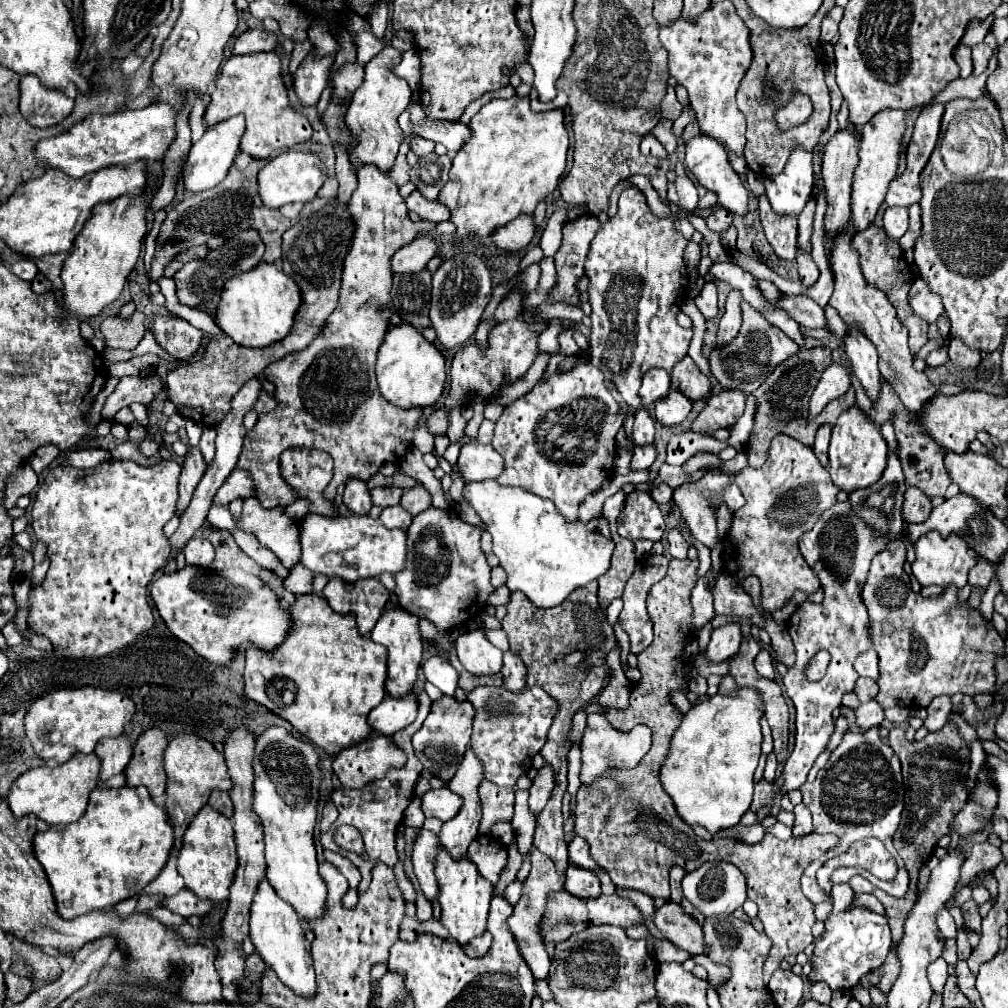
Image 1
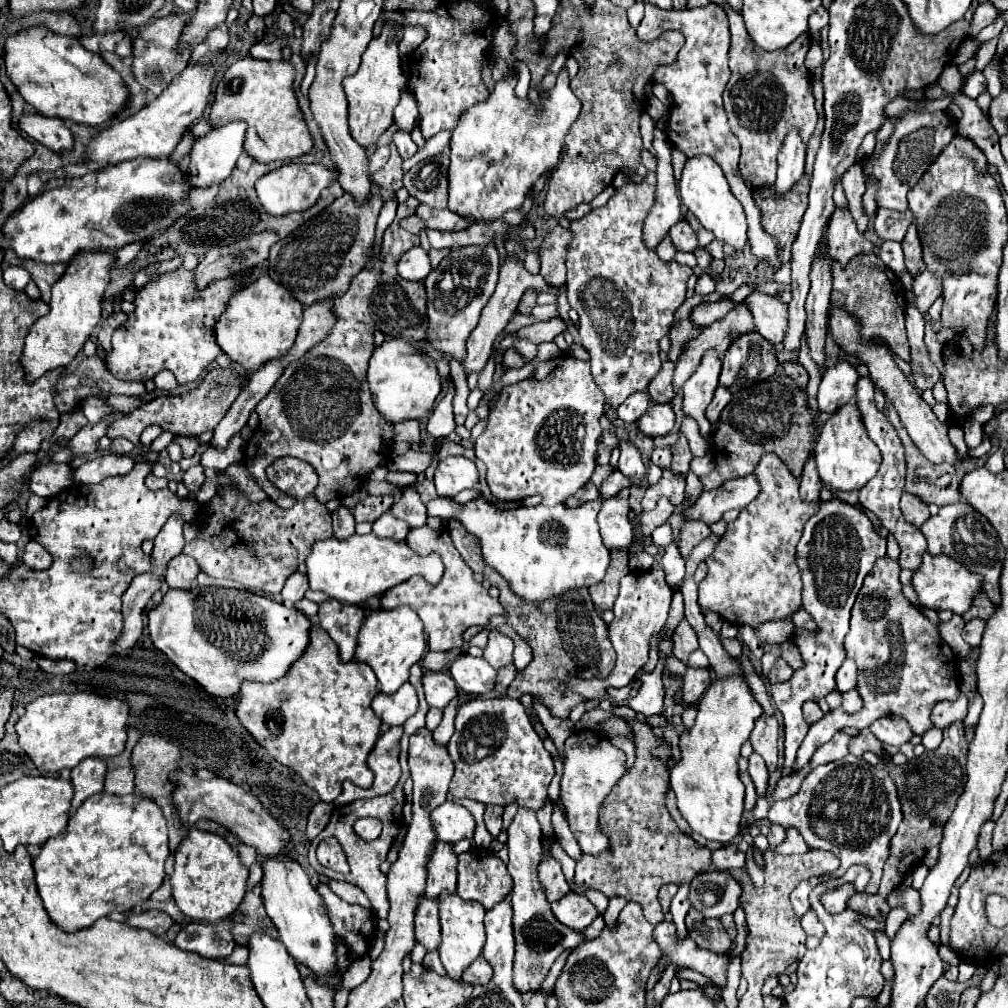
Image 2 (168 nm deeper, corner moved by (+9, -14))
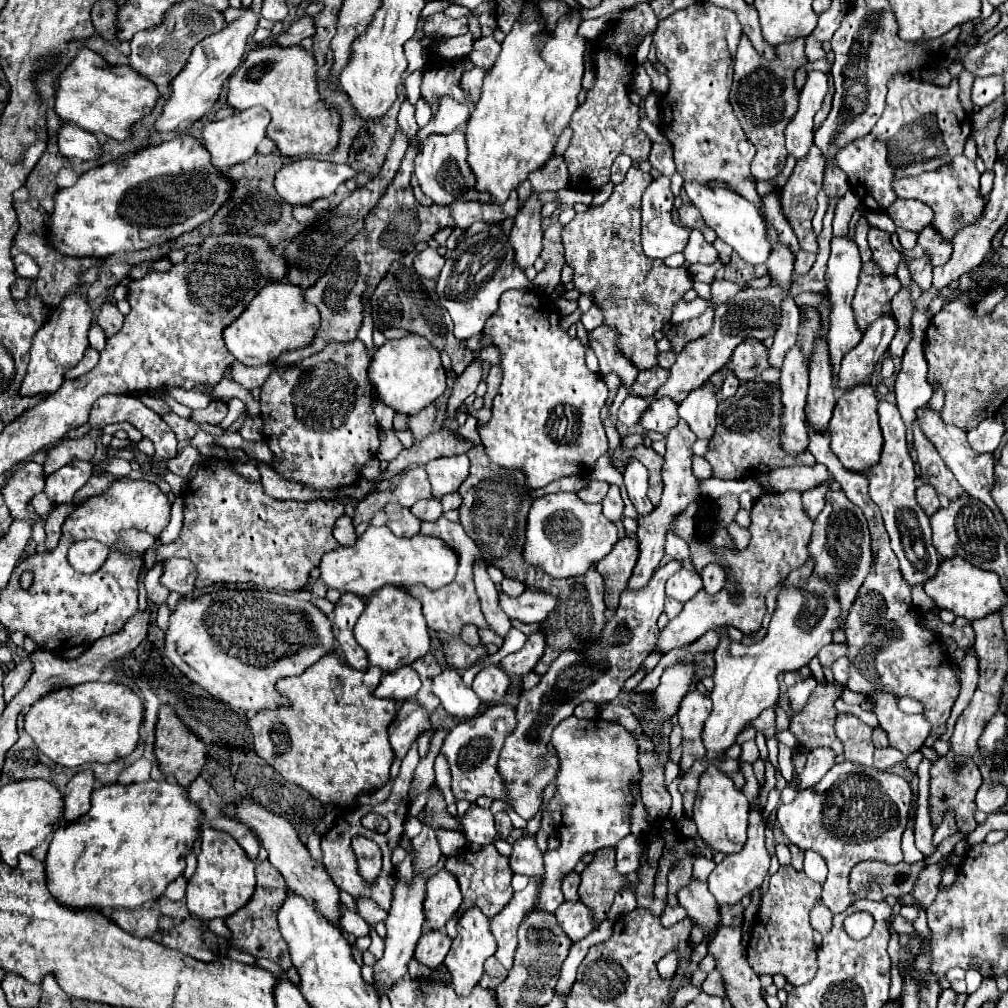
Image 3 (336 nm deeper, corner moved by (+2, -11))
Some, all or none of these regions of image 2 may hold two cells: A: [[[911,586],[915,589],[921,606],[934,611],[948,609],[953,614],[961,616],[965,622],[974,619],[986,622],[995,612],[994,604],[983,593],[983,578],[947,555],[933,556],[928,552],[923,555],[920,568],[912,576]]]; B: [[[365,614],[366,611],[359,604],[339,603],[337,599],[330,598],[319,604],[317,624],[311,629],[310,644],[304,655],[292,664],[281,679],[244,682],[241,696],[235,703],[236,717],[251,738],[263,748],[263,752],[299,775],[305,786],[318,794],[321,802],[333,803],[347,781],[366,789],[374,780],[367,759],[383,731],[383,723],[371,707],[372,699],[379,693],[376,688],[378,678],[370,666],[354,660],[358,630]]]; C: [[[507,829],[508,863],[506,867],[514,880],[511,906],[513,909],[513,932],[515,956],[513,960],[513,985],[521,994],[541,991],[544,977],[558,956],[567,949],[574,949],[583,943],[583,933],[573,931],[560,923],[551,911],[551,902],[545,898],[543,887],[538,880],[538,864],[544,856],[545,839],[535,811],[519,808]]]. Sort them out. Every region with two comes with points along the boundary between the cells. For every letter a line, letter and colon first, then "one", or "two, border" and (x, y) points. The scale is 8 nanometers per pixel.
A: two, border (982, 592), (973, 599), (968, 610), (961, 616)
B: two, border (317, 623), (337, 647), (339, 659), (342, 662), (353, 660)
C: one

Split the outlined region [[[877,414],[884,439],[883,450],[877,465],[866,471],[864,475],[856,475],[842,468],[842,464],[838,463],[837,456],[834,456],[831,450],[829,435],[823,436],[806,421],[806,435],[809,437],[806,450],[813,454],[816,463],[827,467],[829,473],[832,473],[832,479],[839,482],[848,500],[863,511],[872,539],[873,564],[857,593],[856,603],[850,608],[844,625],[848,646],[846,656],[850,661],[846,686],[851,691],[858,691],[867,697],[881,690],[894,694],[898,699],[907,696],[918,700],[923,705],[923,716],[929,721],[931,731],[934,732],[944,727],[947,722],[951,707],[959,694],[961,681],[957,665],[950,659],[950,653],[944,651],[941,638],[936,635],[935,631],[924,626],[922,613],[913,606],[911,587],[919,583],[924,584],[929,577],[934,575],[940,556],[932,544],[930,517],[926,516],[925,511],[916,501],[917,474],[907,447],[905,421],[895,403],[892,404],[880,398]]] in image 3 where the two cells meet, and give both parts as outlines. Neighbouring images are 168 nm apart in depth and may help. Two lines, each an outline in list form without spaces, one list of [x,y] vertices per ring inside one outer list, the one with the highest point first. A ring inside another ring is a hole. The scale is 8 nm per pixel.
[[[880,398],[877,414],[884,439],[883,450],[877,465],[866,471],[864,476],[868,480],[869,497],[881,511],[886,532],[890,536],[891,549],[899,559],[901,573],[912,587],[915,584],[924,584],[934,575],[940,556],[932,544],[930,517],[926,516],[925,511],[916,501],[917,474],[907,447],[905,421],[895,403]]]
[[[806,421],[806,435],[809,437],[806,450],[813,454],[816,463],[821,463],[827,467],[829,473],[832,473],[832,479],[839,482],[848,500],[851,500],[863,511],[872,539],[873,564],[859,593],[857,593],[856,603],[850,608],[844,625],[848,646],[846,656],[850,661],[850,672],[846,686],[851,691],[858,691],[867,697],[881,690],[894,694],[898,699],[905,696],[914,698],[923,705],[922,713],[925,720],[929,721],[931,731],[938,731],[947,722],[951,707],[955,703],[961,688],[957,665],[950,659],[950,653],[944,651],[941,638],[936,635],[935,631],[924,626],[922,613],[913,606],[911,586],[901,573],[899,559],[891,549],[890,536],[886,532],[881,511],[869,497],[866,476],[856,475],[854,472],[842,468],[842,464],[838,463],[837,456],[834,456],[831,450],[829,435],[823,436],[808,421]]]

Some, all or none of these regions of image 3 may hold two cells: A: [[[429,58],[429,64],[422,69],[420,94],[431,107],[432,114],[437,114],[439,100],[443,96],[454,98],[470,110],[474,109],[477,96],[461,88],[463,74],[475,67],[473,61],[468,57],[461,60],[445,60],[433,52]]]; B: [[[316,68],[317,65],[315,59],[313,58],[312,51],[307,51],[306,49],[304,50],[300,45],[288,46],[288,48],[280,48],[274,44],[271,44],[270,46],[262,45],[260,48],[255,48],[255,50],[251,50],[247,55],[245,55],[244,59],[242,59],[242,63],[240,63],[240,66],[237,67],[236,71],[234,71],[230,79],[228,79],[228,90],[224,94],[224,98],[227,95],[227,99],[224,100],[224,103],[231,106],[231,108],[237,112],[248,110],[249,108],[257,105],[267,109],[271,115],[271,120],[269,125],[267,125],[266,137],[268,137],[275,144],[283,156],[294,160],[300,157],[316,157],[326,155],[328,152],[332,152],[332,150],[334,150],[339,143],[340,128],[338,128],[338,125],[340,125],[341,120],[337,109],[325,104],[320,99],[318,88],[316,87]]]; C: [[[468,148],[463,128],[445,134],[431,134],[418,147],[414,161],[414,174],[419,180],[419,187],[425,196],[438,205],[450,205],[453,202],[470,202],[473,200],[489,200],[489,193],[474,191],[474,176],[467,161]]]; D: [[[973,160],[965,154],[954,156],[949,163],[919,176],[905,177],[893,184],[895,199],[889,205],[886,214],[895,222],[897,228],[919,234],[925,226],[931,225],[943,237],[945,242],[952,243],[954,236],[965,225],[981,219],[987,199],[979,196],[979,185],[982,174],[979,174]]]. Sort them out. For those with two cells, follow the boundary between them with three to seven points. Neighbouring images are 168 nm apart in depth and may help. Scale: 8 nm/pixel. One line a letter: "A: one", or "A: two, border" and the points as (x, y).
A: one
B: one
C: one
D: two, border (895, 198), (913, 198), (922, 201), (932, 211), (930, 224)

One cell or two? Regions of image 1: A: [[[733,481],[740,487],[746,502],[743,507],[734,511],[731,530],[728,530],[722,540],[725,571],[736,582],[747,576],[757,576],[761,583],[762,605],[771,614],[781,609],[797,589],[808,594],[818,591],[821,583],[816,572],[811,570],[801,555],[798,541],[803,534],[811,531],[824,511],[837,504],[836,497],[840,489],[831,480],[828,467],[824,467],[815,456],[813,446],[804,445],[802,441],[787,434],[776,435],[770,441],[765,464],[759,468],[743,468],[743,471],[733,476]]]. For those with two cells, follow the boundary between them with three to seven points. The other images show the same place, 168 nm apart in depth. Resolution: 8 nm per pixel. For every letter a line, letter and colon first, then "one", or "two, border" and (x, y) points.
A: one

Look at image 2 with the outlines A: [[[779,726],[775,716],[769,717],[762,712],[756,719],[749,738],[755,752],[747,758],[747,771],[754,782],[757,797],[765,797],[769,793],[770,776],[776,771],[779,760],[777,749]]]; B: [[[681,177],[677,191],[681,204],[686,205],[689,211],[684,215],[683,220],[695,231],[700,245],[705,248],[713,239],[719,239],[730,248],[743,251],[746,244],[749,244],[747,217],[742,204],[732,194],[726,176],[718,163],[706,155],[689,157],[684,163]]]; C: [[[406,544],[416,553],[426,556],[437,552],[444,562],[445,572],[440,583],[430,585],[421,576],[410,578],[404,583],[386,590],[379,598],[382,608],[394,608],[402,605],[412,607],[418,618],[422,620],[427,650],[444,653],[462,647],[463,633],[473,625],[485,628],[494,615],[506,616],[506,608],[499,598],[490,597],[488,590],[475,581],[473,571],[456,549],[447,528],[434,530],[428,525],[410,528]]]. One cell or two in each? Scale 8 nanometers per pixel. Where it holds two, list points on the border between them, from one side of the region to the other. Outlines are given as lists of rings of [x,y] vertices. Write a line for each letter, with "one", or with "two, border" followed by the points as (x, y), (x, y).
A: two, border (754, 752), (763, 760), (770, 775)
B: two, border (689, 212), (703, 226), (715, 238)
C: one

